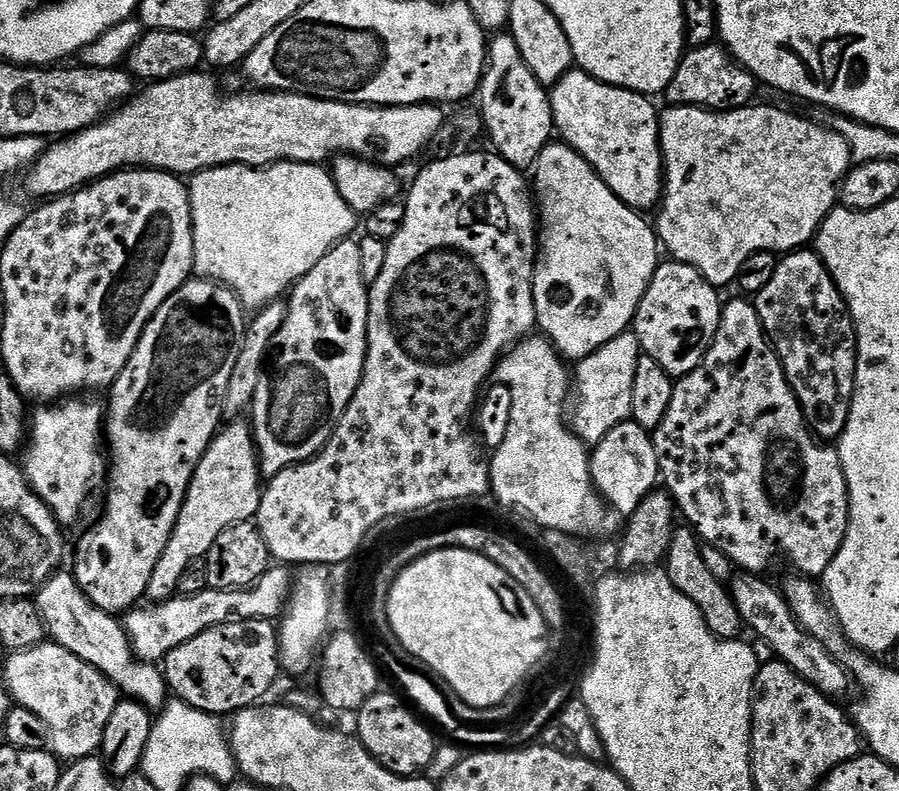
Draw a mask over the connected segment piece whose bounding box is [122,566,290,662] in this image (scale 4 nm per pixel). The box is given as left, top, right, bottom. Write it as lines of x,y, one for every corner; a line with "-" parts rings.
272,566
257,584
252,584
249,588
221,590
206,587
204,591
192,595
173,595
171,598
165,599
168,600
165,604
152,604
149,608
137,606
131,609
123,617
122,623
125,630
128,631
133,652
139,659
160,662
170,654
170,650
190,642
190,638
198,638
198,634
202,634
214,626
243,620
272,620
279,617
290,596
287,571
289,572
287,567

